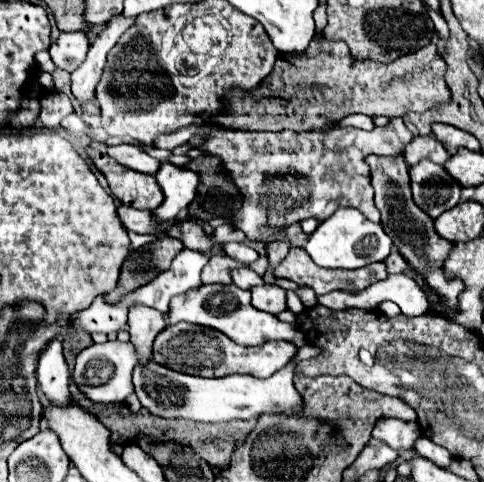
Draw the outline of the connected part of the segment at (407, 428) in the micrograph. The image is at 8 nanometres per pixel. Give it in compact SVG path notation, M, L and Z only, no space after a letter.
M381 418L373 428L373 438L385 442L395 452L415 452L415 440L421 436L417 422L405 422L397 418Z

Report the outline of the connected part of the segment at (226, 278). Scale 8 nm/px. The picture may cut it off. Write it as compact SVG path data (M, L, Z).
M213 254L203 268L201 282L203 284L229 284L231 276L229 272L237 266L237 262L225 254Z

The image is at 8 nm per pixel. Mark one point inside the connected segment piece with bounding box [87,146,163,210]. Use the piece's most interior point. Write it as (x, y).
(135, 189)

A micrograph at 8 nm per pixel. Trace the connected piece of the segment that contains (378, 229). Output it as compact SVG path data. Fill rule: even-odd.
M339 208L331 218L323 220L317 230L309 236L309 242L305 246L313 262L323 268L363 268L371 262L385 260L391 248L393 242L385 234L383 226L373 224L355 208Z

